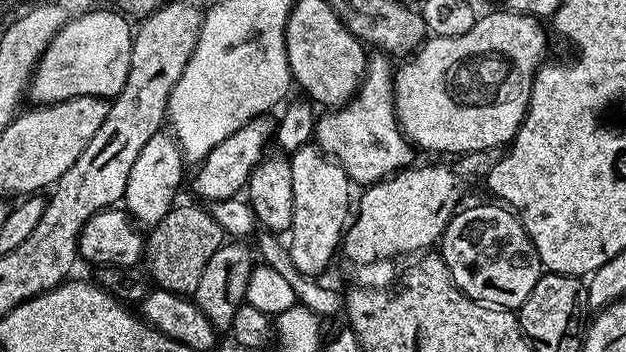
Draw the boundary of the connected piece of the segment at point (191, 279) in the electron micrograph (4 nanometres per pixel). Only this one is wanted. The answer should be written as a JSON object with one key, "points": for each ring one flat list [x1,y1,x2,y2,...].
{"points":[[176,205,169,213,165,213,165,217,161,217,157,226,150,228,146,236,145,270,156,288,178,295,194,296,209,257,213,257,213,253,217,253,224,242,221,225,217,225,206,206]]}

